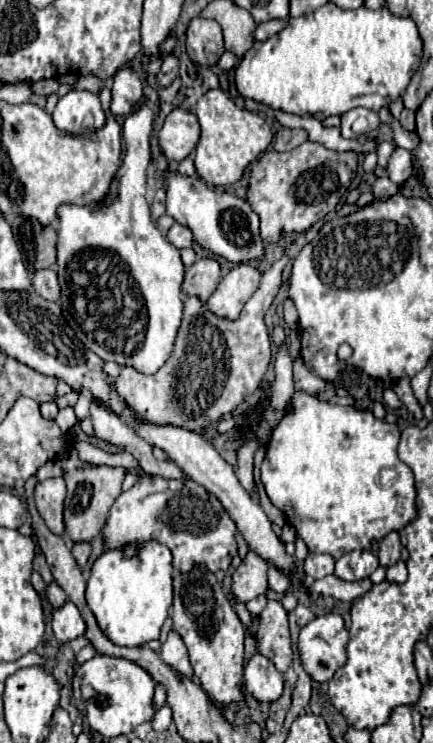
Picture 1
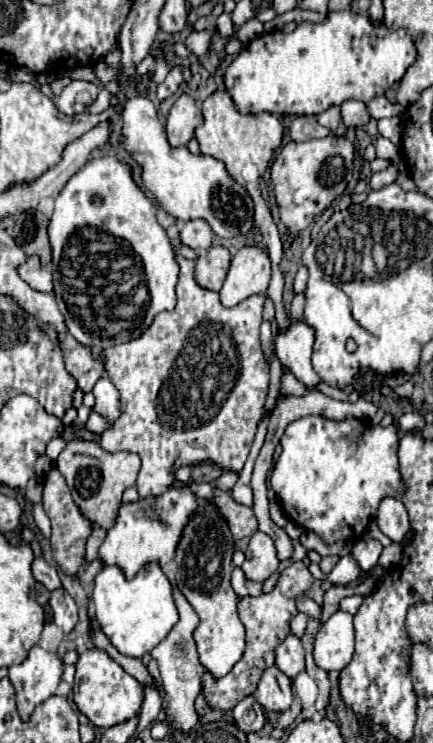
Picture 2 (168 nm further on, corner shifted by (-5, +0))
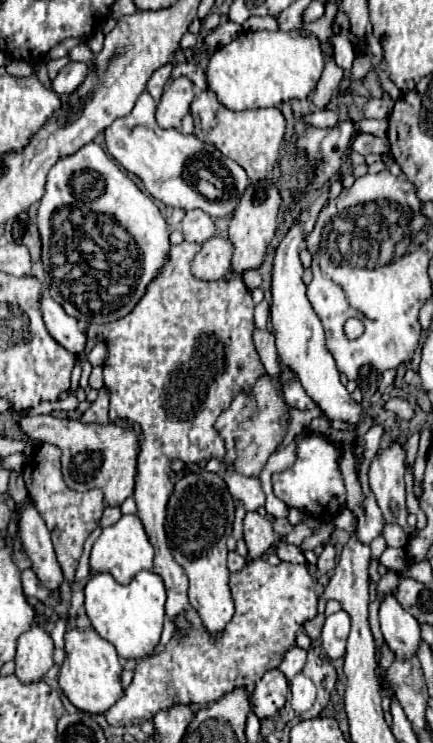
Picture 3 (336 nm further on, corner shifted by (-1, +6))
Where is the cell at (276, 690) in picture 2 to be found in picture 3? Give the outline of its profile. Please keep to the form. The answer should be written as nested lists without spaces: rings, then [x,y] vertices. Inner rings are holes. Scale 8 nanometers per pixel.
[[[269,670],[251,694],[253,712],[263,720],[275,716],[285,706],[285,696],[289,692],[289,682],[281,670]]]

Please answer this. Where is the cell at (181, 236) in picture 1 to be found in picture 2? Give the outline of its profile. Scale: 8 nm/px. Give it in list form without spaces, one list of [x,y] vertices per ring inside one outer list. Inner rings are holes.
[[[189,220],[181,228],[181,242],[193,250],[207,250],[213,242],[213,230],[205,220]]]

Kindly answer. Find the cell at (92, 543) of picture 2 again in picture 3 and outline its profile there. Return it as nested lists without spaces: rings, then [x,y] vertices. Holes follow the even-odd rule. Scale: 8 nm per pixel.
[[[105,508],[99,526],[101,526],[101,528],[107,528],[107,526],[115,524],[119,518],[121,518],[121,510],[119,510],[119,508]]]

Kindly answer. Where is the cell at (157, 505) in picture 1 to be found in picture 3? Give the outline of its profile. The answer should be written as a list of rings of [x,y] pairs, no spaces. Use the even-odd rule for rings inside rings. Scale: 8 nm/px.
[[[123,514],[119,522],[109,528],[103,528],[101,536],[91,550],[91,570],[93,572],[111,572],[119,584],[129,584],[129,580],[141,572],[153,568],[153,544],[143,528],[143,522],[137,514]]]

